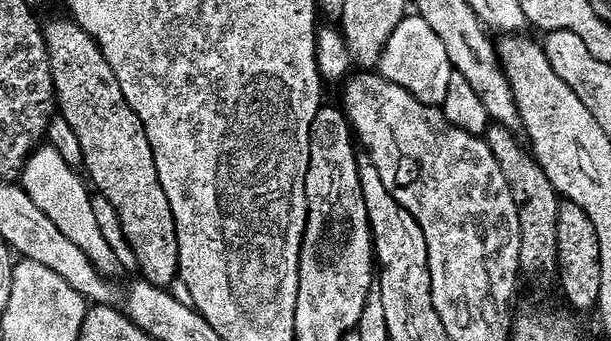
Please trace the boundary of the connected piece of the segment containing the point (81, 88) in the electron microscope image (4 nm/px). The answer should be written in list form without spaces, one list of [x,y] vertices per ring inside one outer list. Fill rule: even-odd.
[[[72,18],[65,19],[54,20],[44,28],[57,111],[80,138],[89,183],[118,211],[120,226],[134,251],[136,268],[142,271],[141,279],[169,289],[179,279],[178,235],[168,194],[164,194],[156,174],[148,134],[132,106],[128,106],[124,90],[120,90],[120,82],[116,82],[116,74],[112,74],[112,66],[108,66],[98,43]]]

